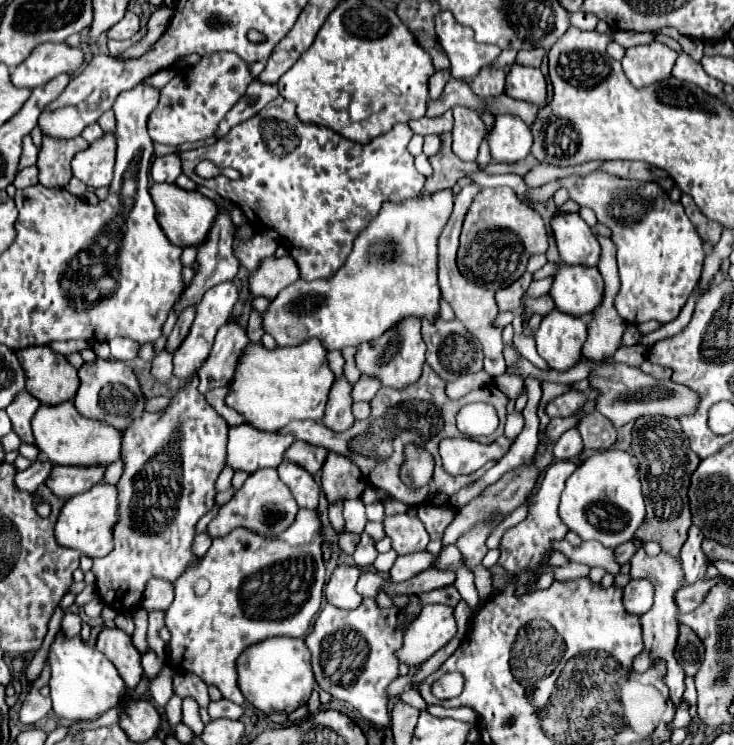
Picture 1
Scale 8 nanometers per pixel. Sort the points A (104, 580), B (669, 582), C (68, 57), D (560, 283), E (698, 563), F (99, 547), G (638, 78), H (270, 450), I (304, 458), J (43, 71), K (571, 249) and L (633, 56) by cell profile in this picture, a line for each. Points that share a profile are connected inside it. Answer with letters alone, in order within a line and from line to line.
A
B
C J
D
E
F
G L
H
I
K

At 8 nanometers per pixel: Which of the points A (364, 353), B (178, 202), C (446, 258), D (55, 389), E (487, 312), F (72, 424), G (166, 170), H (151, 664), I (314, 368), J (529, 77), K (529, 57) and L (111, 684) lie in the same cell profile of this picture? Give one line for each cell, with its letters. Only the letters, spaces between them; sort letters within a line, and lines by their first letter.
A
B
C E
D
F
G
H
I
J
K
L

